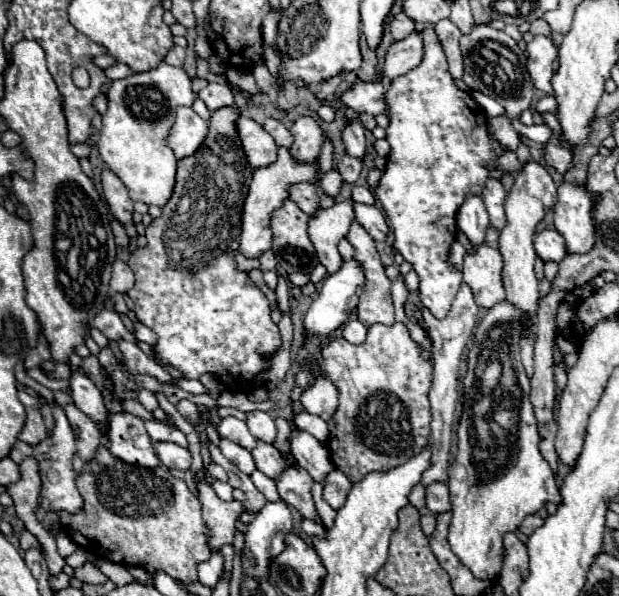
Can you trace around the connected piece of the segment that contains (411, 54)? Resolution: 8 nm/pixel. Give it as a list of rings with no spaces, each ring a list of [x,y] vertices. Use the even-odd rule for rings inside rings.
[[[414,31],[410,37],[392,43],[388,49],[388,57],[384,63],[384,77],[394,79],[398,75],[404,75],[406,71],[414,69],[424,57],[424,43],[422,33]]]

